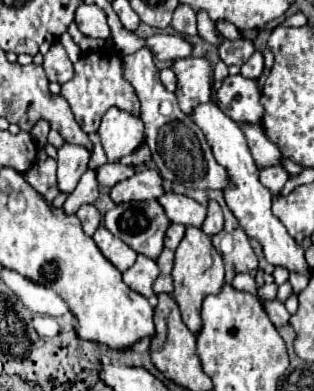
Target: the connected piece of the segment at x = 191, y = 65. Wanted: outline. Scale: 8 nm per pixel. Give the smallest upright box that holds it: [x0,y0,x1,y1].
[172,59,212,113]

